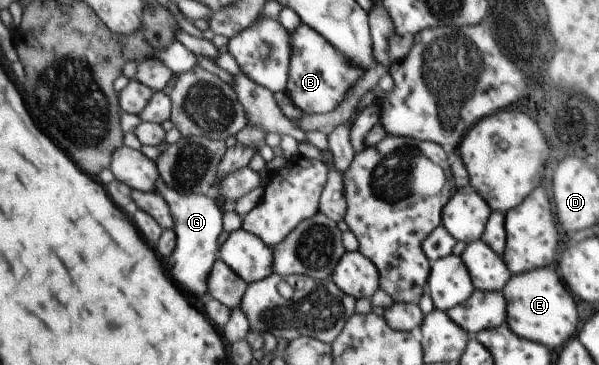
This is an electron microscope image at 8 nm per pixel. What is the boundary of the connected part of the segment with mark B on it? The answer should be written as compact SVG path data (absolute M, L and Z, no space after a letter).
M300 23L292 32L287 32L287 35L290 54L284 93L302 113L325 113L334 110L342 102L344 94L366 70L350 63L323 35L304 23Z

